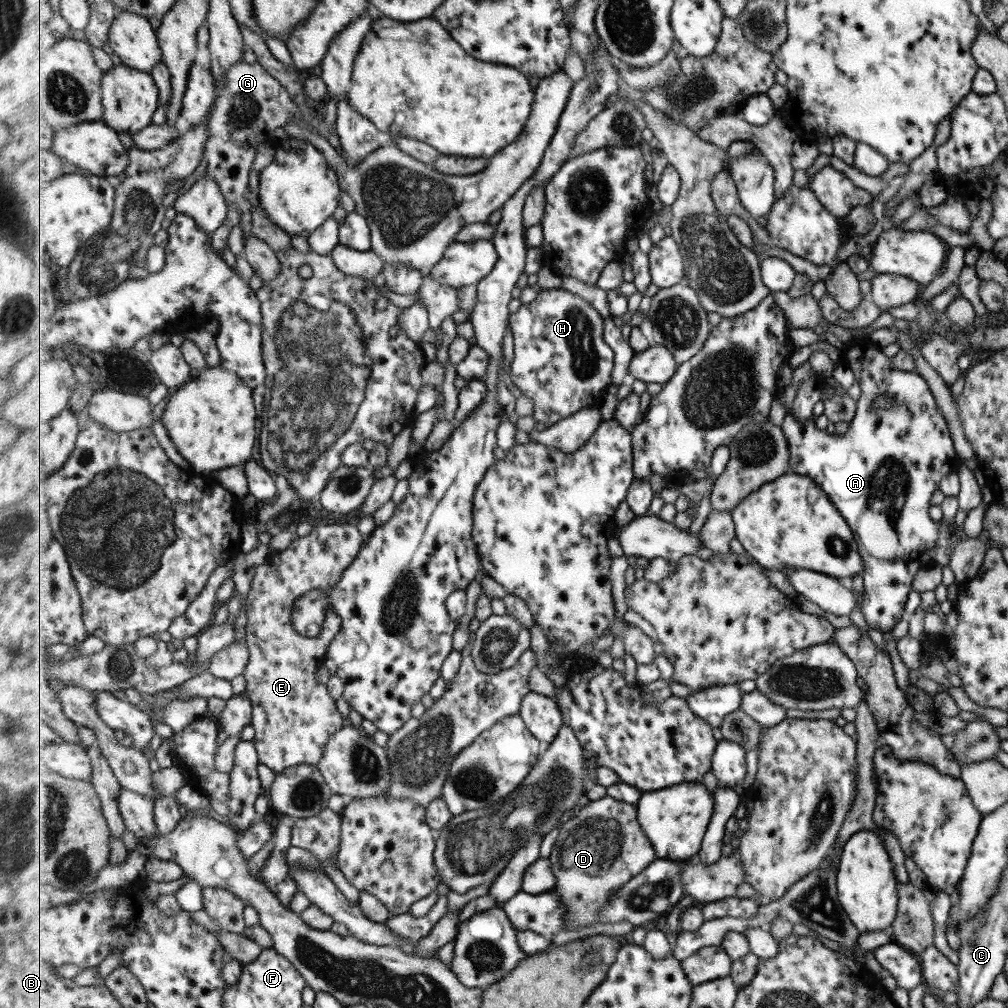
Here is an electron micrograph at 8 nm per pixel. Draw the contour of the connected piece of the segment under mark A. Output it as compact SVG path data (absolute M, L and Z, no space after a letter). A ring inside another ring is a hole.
M854 341L845 348L844 365L850 368L855 382L858 382L860 395L855 401L853 419L843 434L821 430L812 422L797 422L797 416L792 413L787 414L781 427L791 450L791 472L805 475L821 487L860 544L860 611L867 626L881 633L891 632L900 620L914 574L921 568L947 566L950 536L965 537L963 529L954 522L933 521L927 514L929 497L938 489L939 480L951 473L958 462L947 423L937 410L924 378L914 371L890 369L889 362L891 358L883 356L877 347L859 349ZM873 397L885 397L890 402L889 409L872 406Z

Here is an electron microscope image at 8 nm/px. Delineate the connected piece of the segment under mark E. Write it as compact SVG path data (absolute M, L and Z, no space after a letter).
M354 525L313 526L308 535L293 539L286 549L268 556L267 563L257 569L250 593L245 598L243 604L247 614L245 641L250 650L250 661L243 676L247 682L245 690L253 703L254 715L251 725L255 730L255 736L252 741L258 750L260 764L267 765L277 774L293 766L319 766L321 758L325 756L329 737L348 723L347 719L341 716L329 687L321 685L316 677L316 672L323 664L333 639L342 631L341 615L337 614L333 607L329 607L321 632L316 637L309 638L296 629L292 614L298 598L312 590L328 592L342 580L345 570L357 561L366 543L366 537Z

